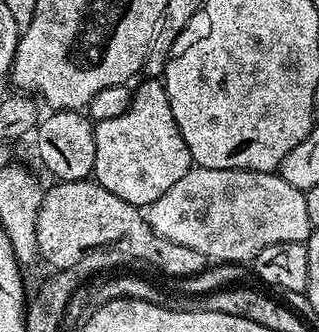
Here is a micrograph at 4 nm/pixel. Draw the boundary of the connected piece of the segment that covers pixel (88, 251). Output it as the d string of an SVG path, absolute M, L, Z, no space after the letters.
M55 181L53 185L51 190L49 188L43 193L36 224L38 250L41 259L45 259L50 268L72 268L72 264L80 264L80 260L91 257L95 252L102 252L98 250L113 242L116 253L126 258L143 258L152 269L170 278L190 278L208 266L208 259L200 252L184 248L184 244L172 244L172 240L158 236L139 207L120 200L120 196L112 196L112 192L97 182Z

